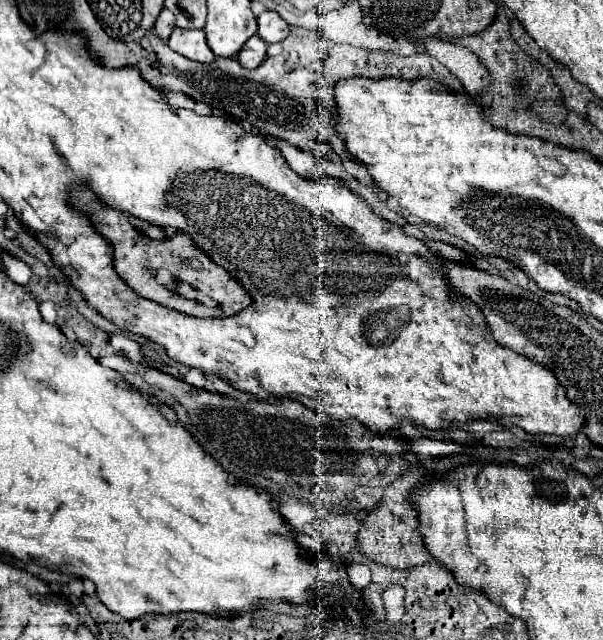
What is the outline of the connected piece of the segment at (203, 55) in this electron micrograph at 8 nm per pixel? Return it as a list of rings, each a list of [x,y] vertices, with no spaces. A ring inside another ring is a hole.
[[[175,28],[171,38],[167,40],[167,44],[169,44],[169,48],[173,48],[175,52],[183,54],[189,60],[197,60],[197,62],[207,62],[209,64],[215,58],[211,48],[207,46],[203,30]]]

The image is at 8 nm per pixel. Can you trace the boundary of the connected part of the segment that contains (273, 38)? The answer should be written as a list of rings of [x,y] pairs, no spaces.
[[[265,10],[263,14],[257,16],[257,24],[259,24],[259,36],[267,42],[283,42],[289,34],[289,24],[275,12],[275,10]]]

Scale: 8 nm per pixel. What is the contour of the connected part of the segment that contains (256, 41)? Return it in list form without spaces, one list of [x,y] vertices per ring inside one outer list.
[[[253,36],[245,42],[245,46],[239,52],[239,62],[245,68],[257,68],[267,56],[267,44],[261,42],[259,36]]]

